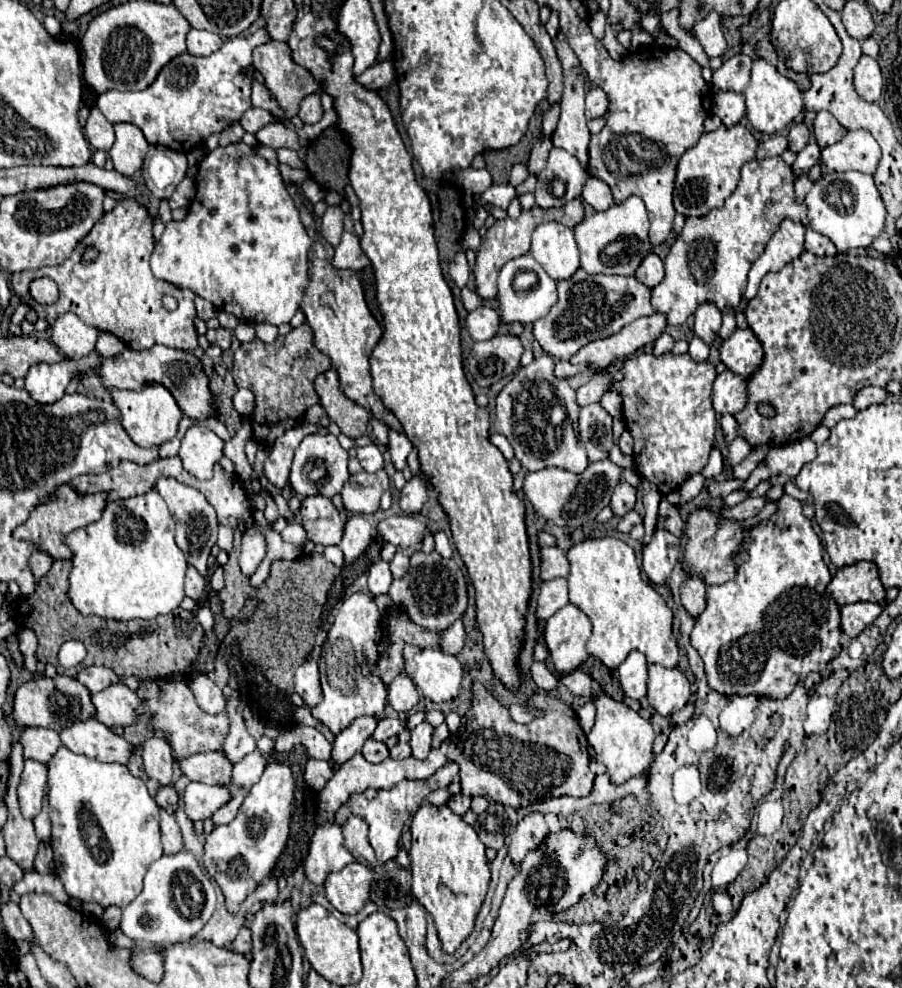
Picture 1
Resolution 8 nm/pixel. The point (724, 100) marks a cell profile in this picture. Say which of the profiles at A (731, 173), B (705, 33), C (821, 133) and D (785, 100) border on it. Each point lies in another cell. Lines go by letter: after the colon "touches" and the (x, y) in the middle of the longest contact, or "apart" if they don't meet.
A: touches (733, 124)
B: apart
C: apart
D: touches (745, 106)

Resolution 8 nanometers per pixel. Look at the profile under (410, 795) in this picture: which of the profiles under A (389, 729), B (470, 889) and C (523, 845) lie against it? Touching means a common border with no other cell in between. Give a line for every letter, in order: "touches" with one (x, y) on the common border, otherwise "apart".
A: apart
B: touches (417, 810)
C: apart

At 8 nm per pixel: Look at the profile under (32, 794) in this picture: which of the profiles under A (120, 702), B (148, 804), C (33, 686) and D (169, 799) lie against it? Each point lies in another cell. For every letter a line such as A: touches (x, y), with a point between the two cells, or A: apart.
A: apart
B: touches (47, 776)
C: apart
D: apart

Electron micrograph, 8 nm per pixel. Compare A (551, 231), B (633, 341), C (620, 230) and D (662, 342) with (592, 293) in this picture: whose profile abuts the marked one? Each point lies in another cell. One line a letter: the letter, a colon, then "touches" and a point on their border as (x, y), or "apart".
A: touches (570, 277)
B: touches (612, 334)
C: touches (604, 273)
D: apart

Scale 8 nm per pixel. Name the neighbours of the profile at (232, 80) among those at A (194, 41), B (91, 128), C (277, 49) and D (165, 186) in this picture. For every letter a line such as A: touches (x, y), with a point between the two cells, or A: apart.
A: touches (204, 55)
B: touches (104, 115)
C: touches (252, 51)
D: touches (168, 148)

